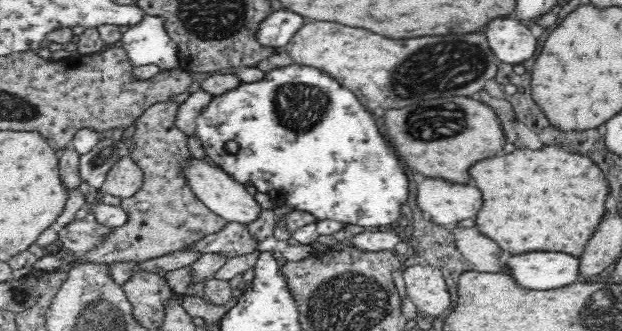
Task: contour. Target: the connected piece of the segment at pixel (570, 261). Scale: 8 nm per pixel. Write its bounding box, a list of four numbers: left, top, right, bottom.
[508,253,580,289]

